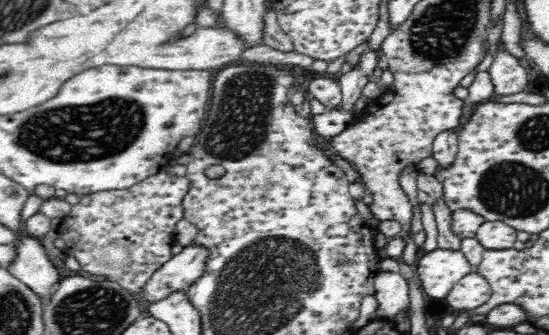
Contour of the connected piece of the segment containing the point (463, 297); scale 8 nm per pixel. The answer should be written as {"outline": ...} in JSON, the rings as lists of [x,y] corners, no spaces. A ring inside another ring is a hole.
{"outline":[[[477,272],[462,277],[445,296],[452,312],[472,312],[486,304],[492,296],[490,283]]]}

